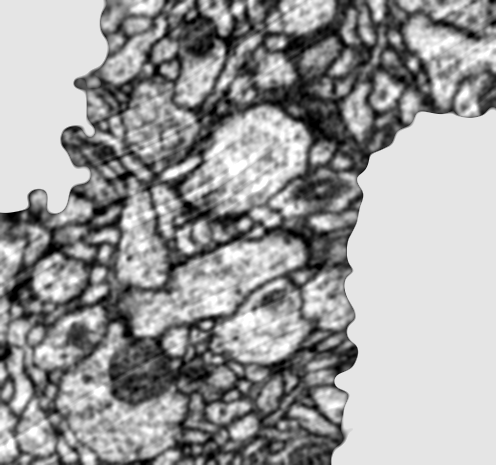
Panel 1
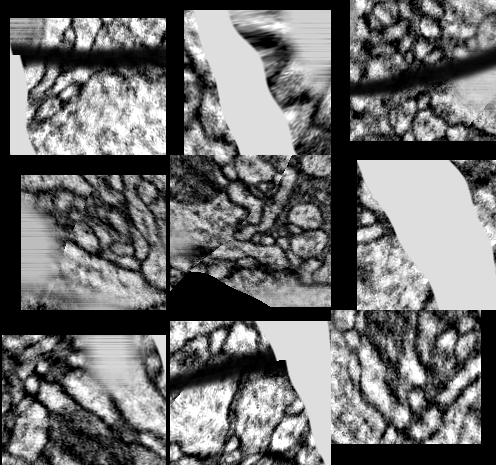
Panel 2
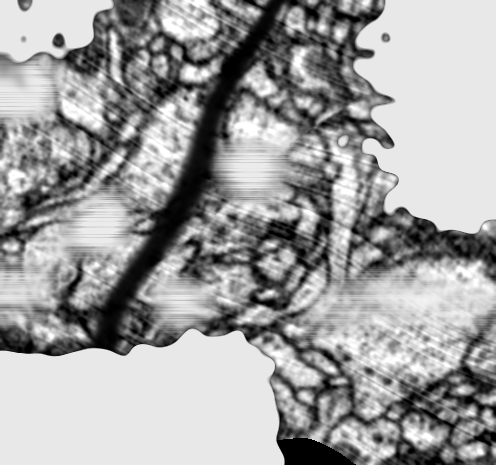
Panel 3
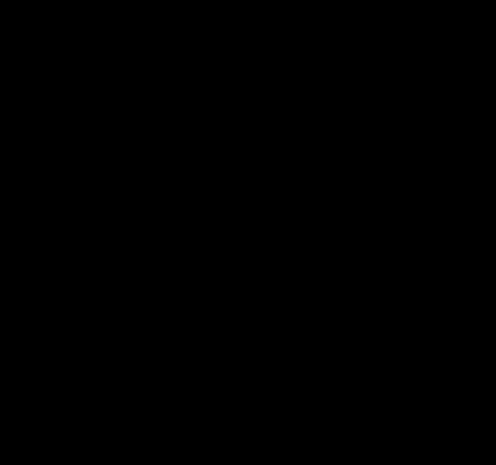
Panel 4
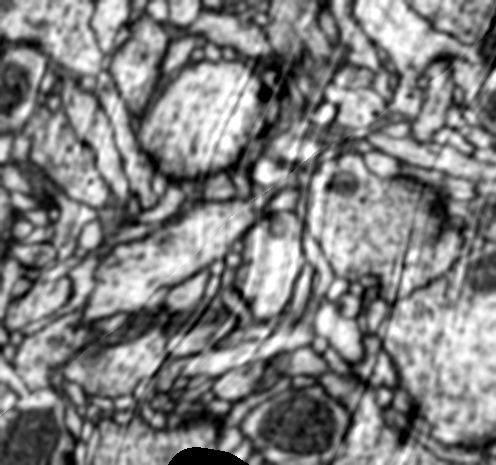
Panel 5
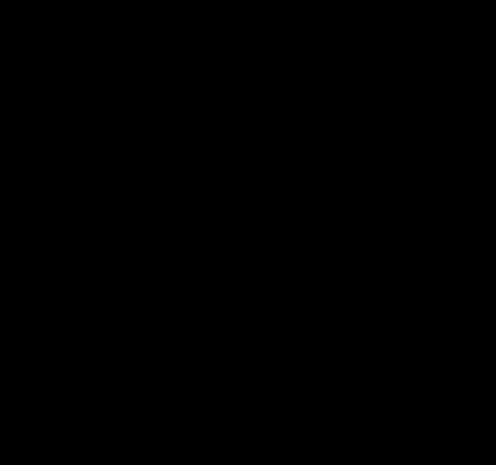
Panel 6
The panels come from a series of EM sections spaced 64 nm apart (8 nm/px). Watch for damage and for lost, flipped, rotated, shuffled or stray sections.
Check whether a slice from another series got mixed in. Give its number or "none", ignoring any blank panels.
none

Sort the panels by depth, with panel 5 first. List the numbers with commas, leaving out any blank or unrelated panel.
5, 1, 3, 2

